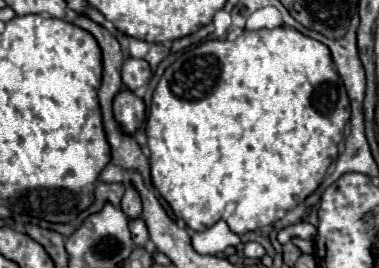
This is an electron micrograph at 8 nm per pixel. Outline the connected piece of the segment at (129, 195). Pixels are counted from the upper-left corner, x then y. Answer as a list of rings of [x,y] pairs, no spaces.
[[[133,186],[127,188],[127,192],[121,200],[121,210],[127,214],[129,220],[137,220],[141,216],[141,200],[139,200],[137,190]]]

